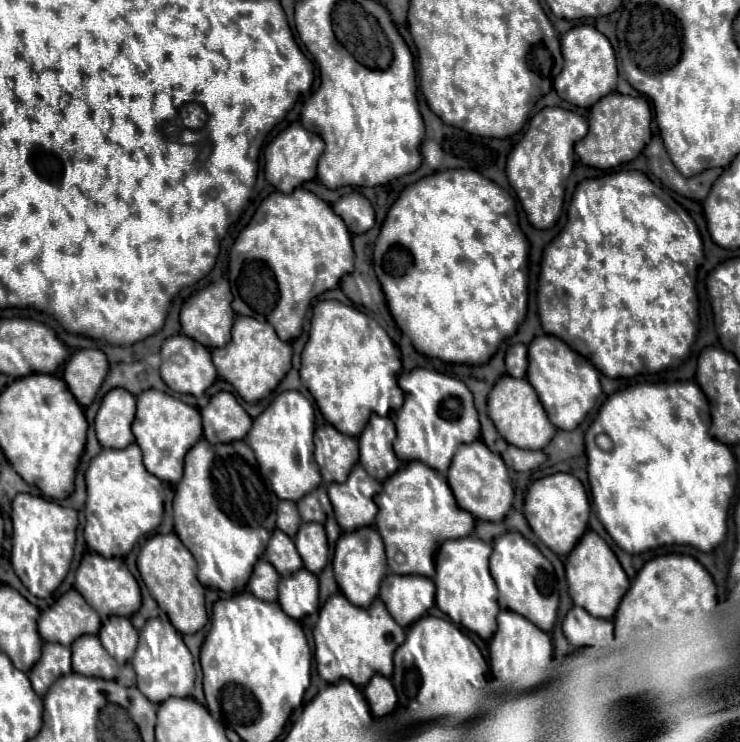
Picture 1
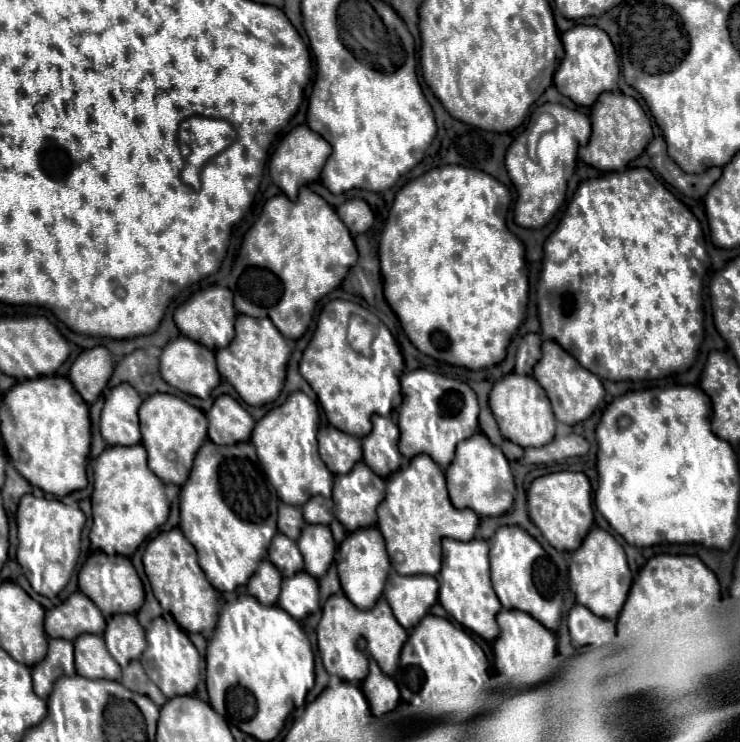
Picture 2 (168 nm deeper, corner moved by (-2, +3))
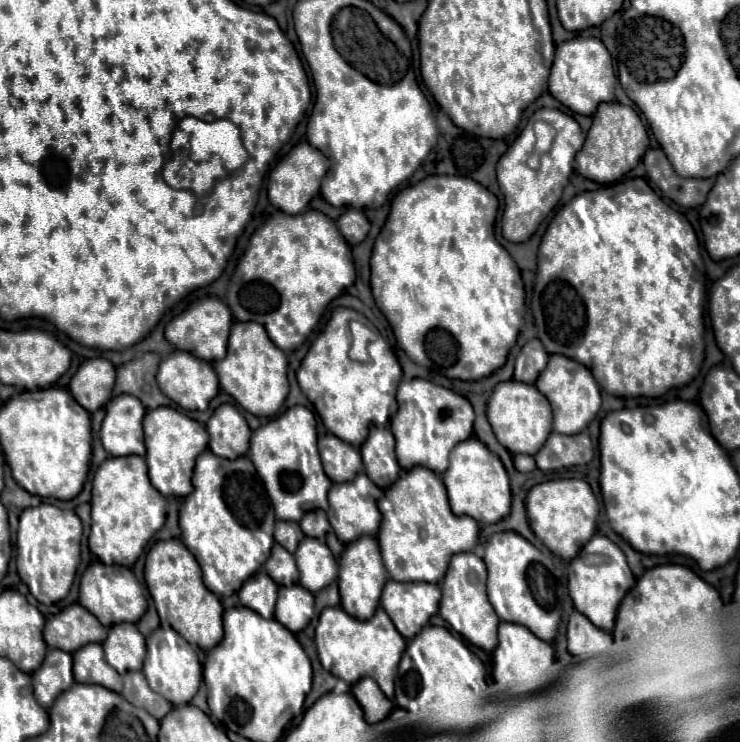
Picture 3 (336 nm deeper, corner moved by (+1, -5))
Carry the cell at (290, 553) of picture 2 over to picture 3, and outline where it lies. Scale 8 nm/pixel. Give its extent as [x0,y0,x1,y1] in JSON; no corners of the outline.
[264,543,298,587]

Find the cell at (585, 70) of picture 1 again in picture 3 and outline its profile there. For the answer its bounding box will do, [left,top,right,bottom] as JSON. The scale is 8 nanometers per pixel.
[550,37,616,115]

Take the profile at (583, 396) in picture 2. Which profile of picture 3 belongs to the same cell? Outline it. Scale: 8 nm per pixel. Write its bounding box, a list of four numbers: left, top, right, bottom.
[534,355,600,435]

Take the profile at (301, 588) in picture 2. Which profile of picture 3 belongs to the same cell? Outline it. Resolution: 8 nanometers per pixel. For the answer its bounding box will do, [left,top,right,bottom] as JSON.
[276,585,314,633]

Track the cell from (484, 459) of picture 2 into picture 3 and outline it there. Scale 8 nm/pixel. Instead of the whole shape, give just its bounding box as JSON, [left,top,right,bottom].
[442,437,510,525]

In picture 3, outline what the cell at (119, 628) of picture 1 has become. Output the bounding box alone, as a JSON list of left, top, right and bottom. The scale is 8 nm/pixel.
[102,623,146,675]

